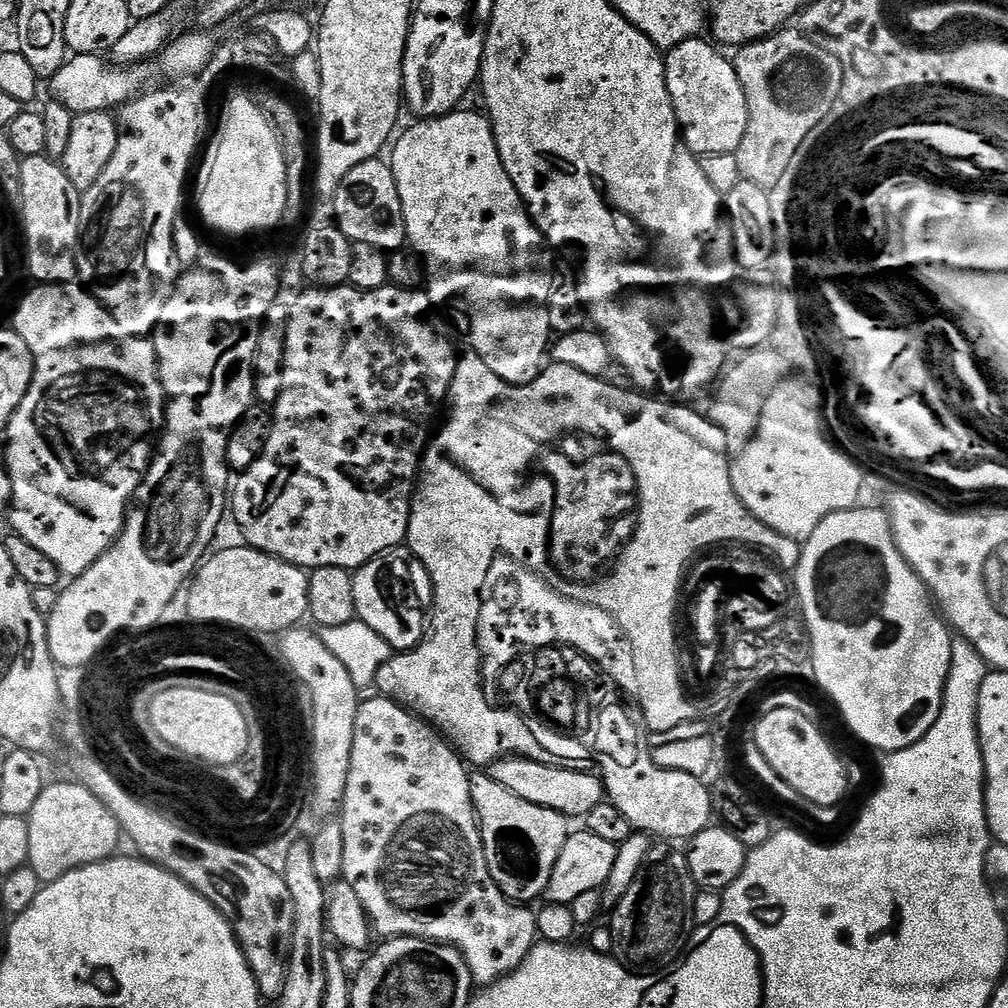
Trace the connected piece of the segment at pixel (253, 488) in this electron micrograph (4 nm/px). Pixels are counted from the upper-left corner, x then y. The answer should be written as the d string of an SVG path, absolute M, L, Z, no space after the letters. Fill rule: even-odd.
M308 286L305 289L305 292L298 293L288 304L284 373L280 393L271 409L273 417L271 416L272 421L268 429L268 441L254 466L250 466L235 477L230 488L230 516L231 519L232 516L236 519L236 524L244 535L243 543L247 547L257 548L260 552L305 570L322 566L355 570L370 562L375 556L399 549L405 543L408 534L408 515L412 509L412 493L416 487L424 450L430 439L428 427L436 416L436 407L439 404L441 407L447 401L458 351L456 352L451 338L448 337L449 325L434 311L427 291L391 286L365 292L351 286L343 288Z

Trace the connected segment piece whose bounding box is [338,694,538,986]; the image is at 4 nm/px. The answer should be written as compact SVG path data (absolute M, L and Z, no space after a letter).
M379 694L373 697L373 700L365 699L361 703L358 718L354 722L354 750L350 750L350 774L346 778L344 803L338 812L338 819L342 826L342 879L350 886L354 886L354 894L358 894L368 915L371 931L377 937L417 936L423 940L435 940L437 944L451 944L466 958L473 981L480 986L490 985L513 972L538 942L536 912L531 907L521 906L514 900L507 900L502 890L498 890L494 878L490 878L480 837L480 825L476 822L476 811L470 798L468 781L470 772L456 749L431 724L421 720L401 704L396 704L393 700L385 700Z

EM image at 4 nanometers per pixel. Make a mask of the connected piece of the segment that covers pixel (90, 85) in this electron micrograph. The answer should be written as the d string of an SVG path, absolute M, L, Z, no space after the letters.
M75 53L49 79L51 97L64 105L73 115L111 111L129 102L143 91L144 80L148 76L148 72L144 68L146 67L143 63L118 65L98 54Z

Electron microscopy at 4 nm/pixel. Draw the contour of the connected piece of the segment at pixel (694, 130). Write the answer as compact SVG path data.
M693 38L682 42L667 53L664 62L676 123L689 152L697 157L735 153L746 134L748 121L746 94L742 82L738 82L735 63L729 57L727 60L715 43L705 40Z

